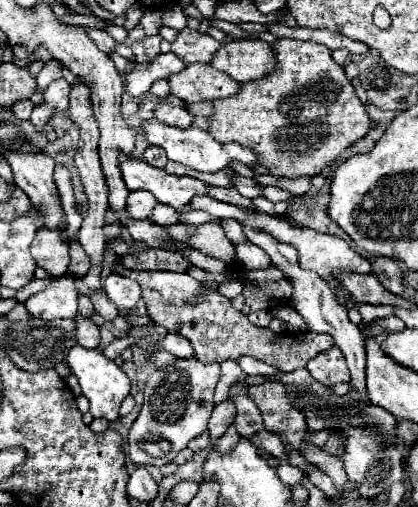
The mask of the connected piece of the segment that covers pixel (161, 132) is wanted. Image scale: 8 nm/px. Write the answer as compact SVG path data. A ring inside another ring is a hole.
M149 120L145 124L145 138L153 144L159 146L167 152L167 158L173 162L179 162L191 170L199 170L199 172L217 172L221 168L225 168L231 162L239 162L243 166L261 166L259 158L253 154L253 150L247 150L239 144L223 144L217 142L209 132L193 126L189 130L181 130L175 126L165 126L157 120Z

